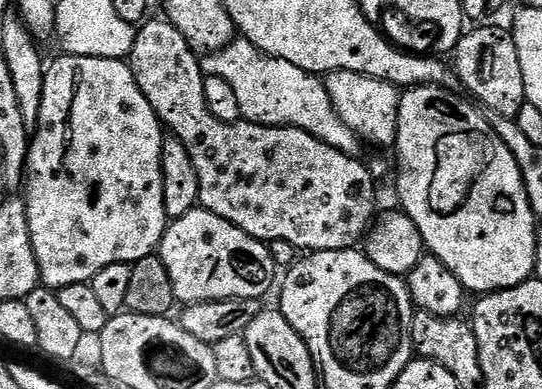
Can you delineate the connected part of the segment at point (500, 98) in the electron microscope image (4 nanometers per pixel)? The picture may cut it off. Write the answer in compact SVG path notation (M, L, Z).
M483 26L480 30L471 30L468 29L466 33L464 33L463 37L460 38L459 43L455 45L455 49L453 51L453 57L455 57L455 66L453 62L453 70L459 73L459 78L463 81L463 86L468 90L469 93L472 94L473 97L476 98L477 101L480 102L481 105L484 106L485 109L488 110L491 114L496 114L494 117L499 120L511 120L514 119L515 115L518 114L519 109L525 105L525 80L521 76L521 60L517 60L517 44L515 43L514 37L510 33L507 34L503 30L498 30L495 26Z

